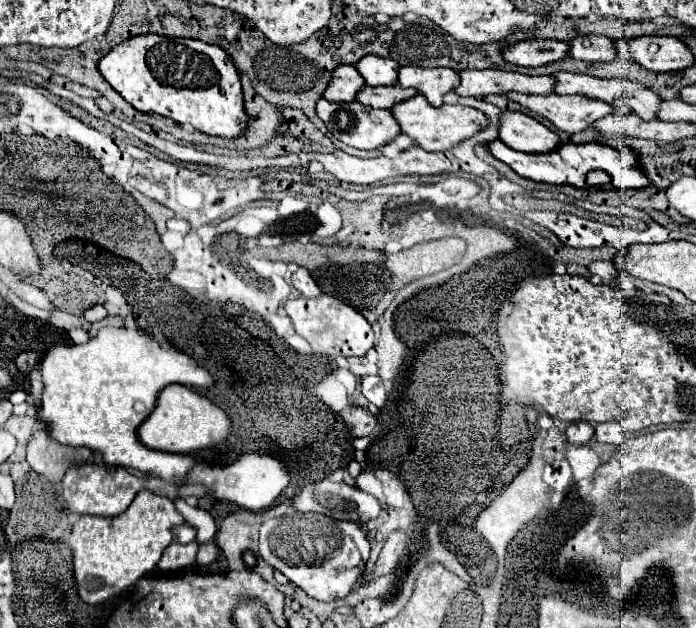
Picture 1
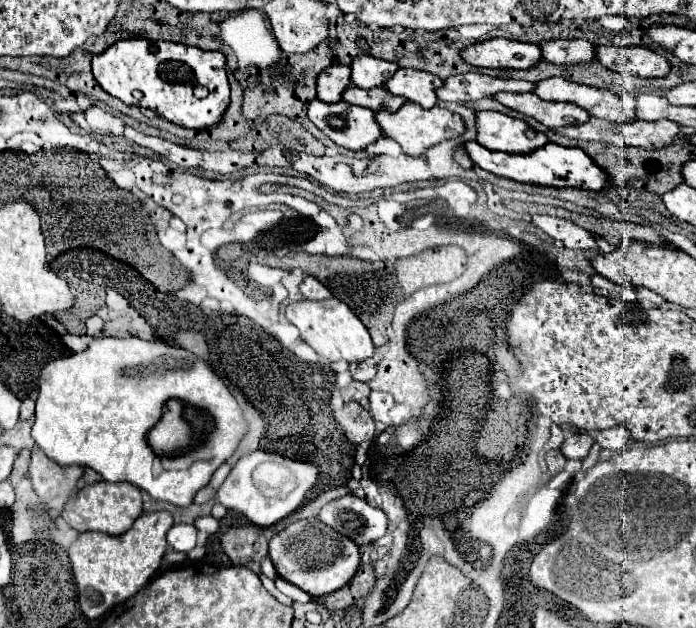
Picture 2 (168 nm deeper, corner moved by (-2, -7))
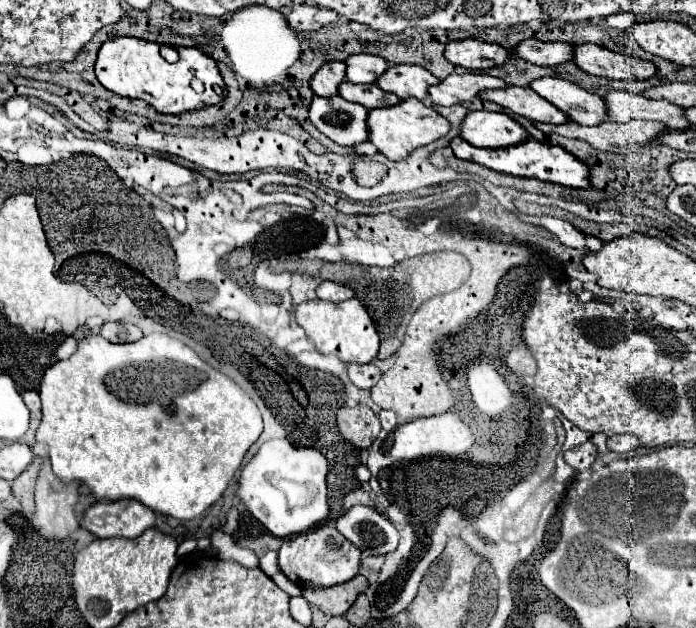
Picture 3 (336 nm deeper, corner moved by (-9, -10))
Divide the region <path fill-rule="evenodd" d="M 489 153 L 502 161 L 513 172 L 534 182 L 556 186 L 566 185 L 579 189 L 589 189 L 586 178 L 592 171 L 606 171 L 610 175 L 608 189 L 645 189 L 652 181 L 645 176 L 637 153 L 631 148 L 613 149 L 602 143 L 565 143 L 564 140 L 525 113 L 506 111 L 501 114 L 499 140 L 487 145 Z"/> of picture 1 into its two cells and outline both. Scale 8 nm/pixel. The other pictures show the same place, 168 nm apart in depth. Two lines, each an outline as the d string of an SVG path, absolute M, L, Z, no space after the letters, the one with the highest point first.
M506 111L501 114L499 140L511 149L524 153L551 153L564 140L525 113Z
M500 140L488 144L487 147L493 157L508 165L513 172L534 182L589 189L589 184L586 182L588 174L592 171L606 171L610 175L610 181L606 186L608 189L635 190L645 189L652 185L652 181L645 176L644 169L640 166L637 153L631 148L613 149L607 144L595 142L584 144L564 142L561 147L557 147L551 153L524 153L511 149Z

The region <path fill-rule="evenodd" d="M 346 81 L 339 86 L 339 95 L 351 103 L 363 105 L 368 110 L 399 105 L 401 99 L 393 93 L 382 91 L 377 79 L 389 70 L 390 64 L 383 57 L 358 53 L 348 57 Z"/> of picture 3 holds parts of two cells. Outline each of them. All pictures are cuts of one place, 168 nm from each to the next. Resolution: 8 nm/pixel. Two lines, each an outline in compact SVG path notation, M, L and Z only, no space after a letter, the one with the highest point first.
M370 53L350 55L344 63L347 65L346 80L353 84L376 83L390 66L383 57Z
M349 81L341 83L339 86L339 95L351 103L363 105L368 110L382 107L394 107L399 105L401 99L393 93L382 91L376 83L353 84Z

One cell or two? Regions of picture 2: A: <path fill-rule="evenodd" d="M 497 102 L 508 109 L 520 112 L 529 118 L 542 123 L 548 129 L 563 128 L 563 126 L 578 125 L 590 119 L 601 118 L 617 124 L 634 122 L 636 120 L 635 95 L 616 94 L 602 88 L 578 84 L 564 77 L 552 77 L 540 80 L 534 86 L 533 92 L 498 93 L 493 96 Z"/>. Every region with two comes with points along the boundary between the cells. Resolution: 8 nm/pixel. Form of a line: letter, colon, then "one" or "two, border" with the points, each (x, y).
A: two, border (532, 93), (549, 101), (575, 103), (590, 116)

